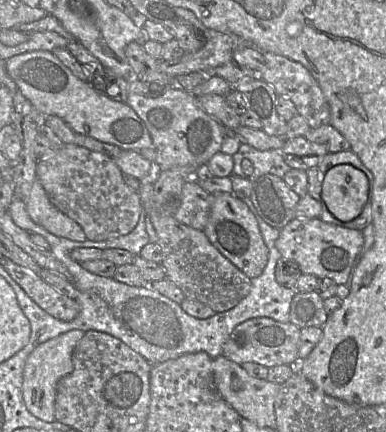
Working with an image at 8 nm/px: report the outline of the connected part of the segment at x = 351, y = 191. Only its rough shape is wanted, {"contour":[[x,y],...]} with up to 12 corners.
{"contour":[[330,168],[321,199],[334,218],[352,221],[369,201],[365,174]]}

